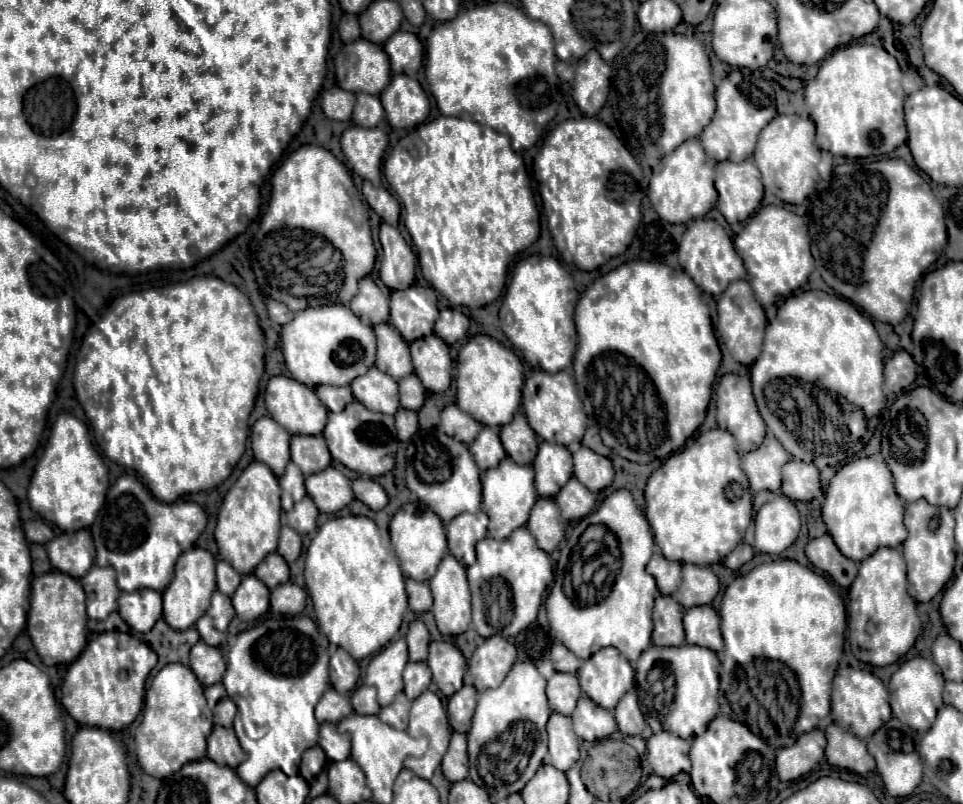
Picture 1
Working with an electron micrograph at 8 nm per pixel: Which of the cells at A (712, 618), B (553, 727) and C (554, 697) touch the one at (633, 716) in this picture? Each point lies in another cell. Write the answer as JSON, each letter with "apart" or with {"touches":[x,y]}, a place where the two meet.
{"A":"apart","B":"apart","C":"apart"}

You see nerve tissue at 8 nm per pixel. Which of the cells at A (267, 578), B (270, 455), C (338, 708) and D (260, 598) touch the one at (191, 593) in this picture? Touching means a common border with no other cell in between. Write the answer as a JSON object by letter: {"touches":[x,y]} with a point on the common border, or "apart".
{"A":"apart","B":"apart","C":"apart","D":"apart"}

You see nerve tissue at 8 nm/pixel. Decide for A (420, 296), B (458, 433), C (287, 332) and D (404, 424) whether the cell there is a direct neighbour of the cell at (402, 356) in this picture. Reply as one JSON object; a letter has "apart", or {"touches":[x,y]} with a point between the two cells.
{"A":{"touches":[399,332]},"B":"apart","C":{"touches":[375,345]},"D":"apart"}

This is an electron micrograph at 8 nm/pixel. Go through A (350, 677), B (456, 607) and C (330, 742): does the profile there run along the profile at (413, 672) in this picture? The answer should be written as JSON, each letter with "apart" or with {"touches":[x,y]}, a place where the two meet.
{"A":"apart","B":"apart","C":"apart"}

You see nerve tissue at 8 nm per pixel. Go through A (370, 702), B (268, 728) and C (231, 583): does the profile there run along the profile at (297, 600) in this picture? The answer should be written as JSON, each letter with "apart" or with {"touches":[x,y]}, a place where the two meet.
{"A":"apart","B":{"touches":[287,616]},"C":"apart"}

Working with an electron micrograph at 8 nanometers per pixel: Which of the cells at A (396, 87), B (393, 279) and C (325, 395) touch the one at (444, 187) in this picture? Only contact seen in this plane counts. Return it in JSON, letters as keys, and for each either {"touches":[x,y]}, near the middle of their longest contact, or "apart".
{"A":{"touches":[419,124]},"B":{"touches":[416,255]},"C":"apart"}

